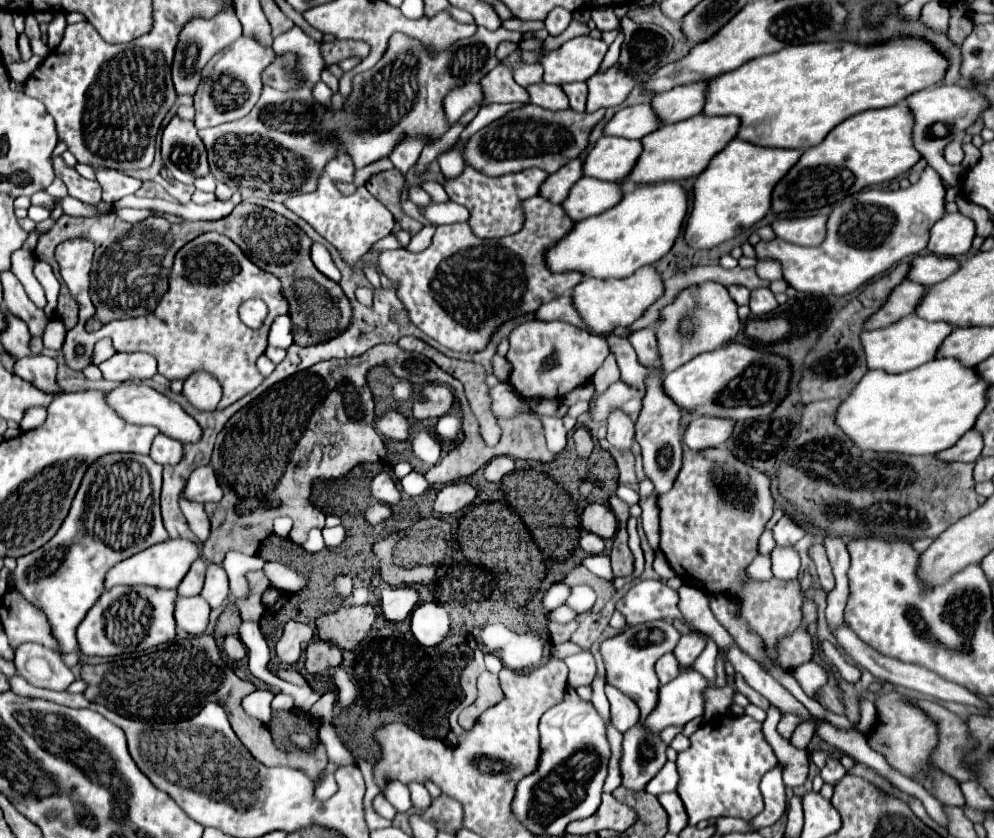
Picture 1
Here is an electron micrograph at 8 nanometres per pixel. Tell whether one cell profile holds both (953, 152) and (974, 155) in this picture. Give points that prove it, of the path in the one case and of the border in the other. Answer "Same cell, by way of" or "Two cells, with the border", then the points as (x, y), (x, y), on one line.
Two cells, with the border (961, 165), (965, 157), (964, 150), (962, 149), (963, 142)

